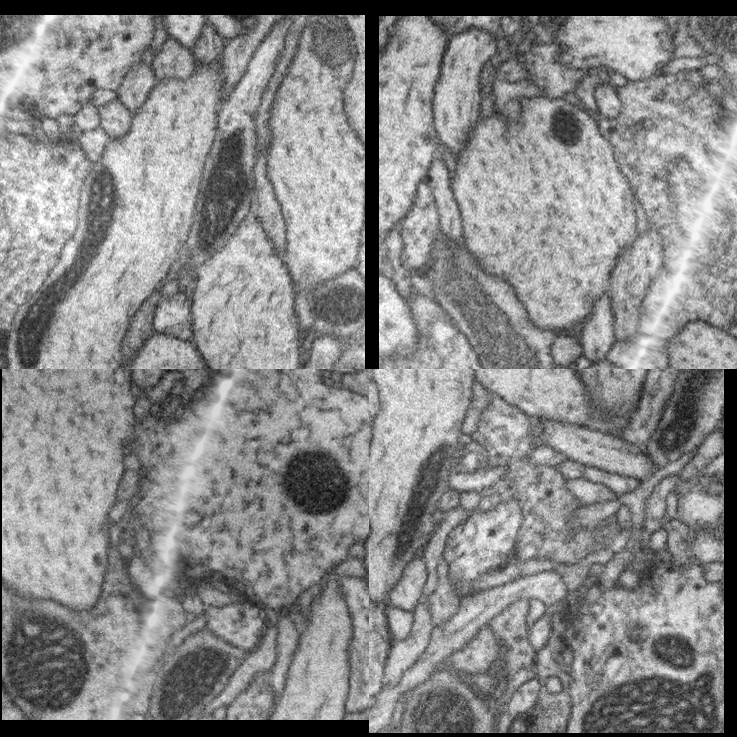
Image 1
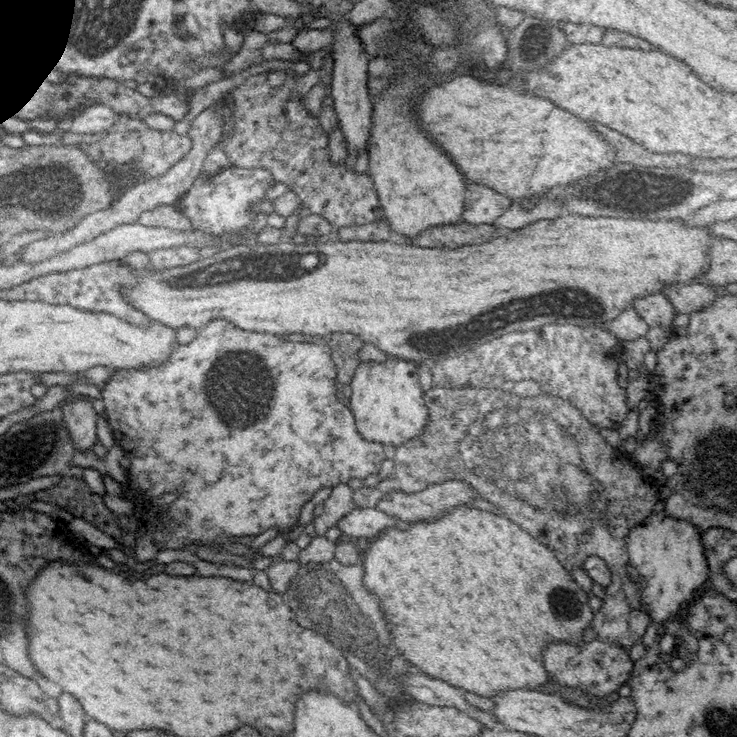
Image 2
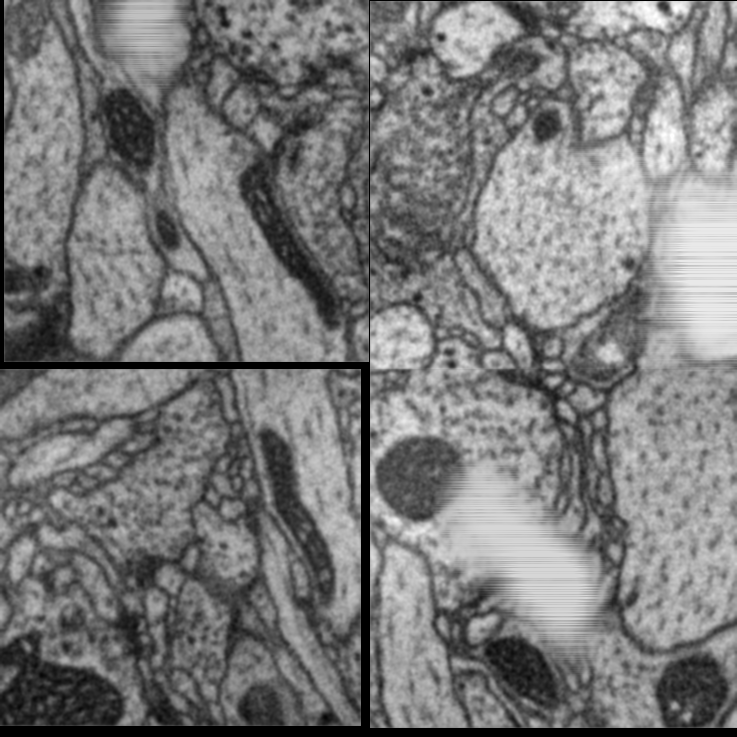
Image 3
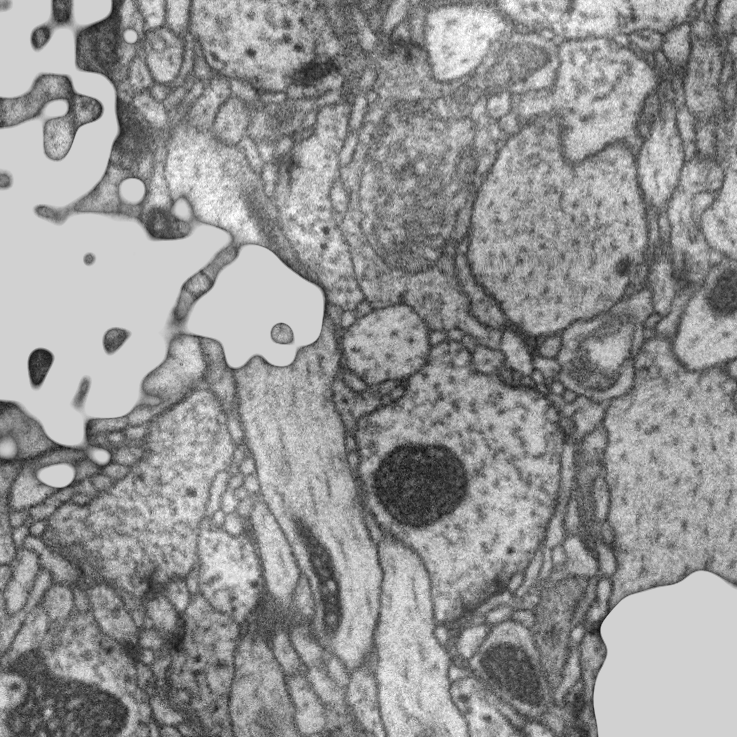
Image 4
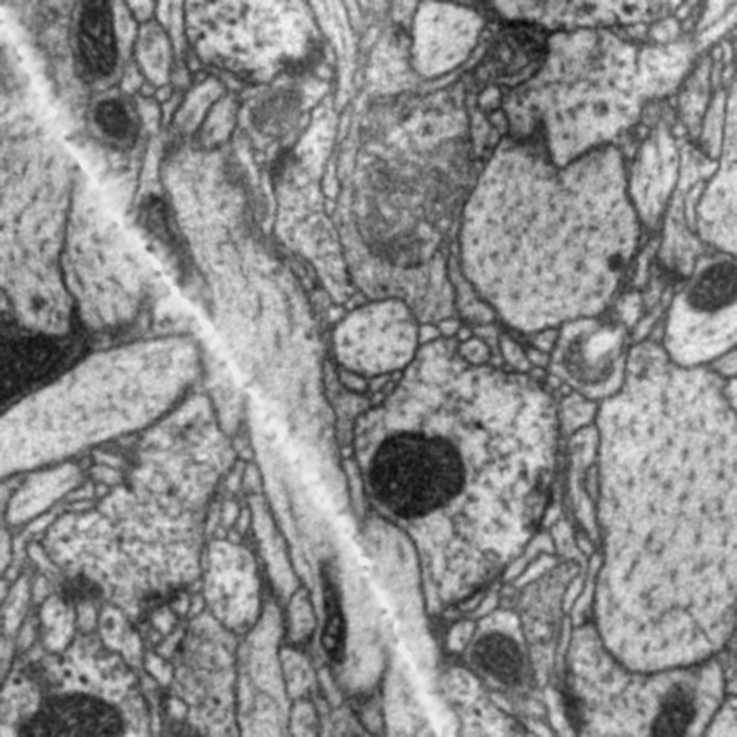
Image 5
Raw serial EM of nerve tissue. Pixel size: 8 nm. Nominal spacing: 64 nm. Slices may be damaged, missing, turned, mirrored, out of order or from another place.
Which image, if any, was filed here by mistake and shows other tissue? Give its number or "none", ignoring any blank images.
none

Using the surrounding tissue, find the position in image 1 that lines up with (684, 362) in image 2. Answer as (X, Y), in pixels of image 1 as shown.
(74, 86)

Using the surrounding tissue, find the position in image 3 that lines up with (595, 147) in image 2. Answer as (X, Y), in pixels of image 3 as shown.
(102, 195)

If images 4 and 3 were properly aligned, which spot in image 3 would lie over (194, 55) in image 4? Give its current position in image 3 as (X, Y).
(197, 48)

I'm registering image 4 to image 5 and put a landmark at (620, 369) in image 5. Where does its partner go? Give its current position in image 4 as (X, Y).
(625, 377)

